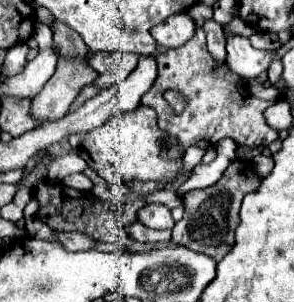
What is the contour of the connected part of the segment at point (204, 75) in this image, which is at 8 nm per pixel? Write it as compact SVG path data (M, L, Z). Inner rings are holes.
M199 27L185 45L169 49L163 55L157 55L157 65L159 65L159 75L153 83L153 87L143 95L141 105L155 109L159 117L159 127L175 137L179 137L179 143L187 147L215 147L221 139L229 137L237 145L245 147L267 147L277 139L277 131L271 129L265 123L263 111L271 105L277 103L273 101L263 101L253 97L243 79L237 73L231 73L227 63L215 61L213 55L207 51L205 45L205 31ZM167 89L179 91L187 99L187 109L181 115L175 115L171 107L167 107L167 101L163 93Z

